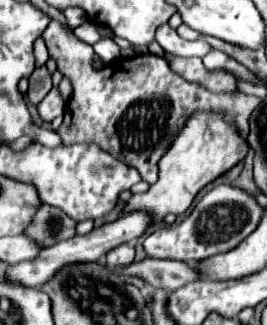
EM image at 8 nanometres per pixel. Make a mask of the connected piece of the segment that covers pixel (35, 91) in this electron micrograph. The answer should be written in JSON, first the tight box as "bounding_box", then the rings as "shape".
{"bounding_box":[28,66,52,104],"shape":[[[38,66],[32,74],[30,74],[30,88],[28,88],[28,100],[32,104],[38,104],[52,88],[52,78],[46,66]]]}

